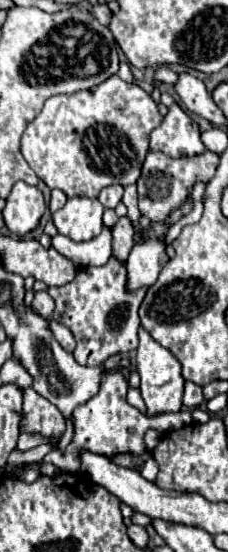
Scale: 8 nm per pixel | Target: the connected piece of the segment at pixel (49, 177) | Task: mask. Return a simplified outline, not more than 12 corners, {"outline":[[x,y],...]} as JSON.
{"outline":[[112,75],[50,97],[22,155],[50,189],[136,183],[162,115]]}

